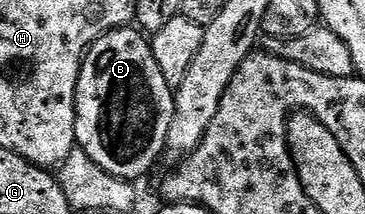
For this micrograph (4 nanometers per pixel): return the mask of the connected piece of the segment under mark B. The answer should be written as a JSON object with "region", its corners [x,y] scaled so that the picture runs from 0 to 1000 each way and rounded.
{"region":[[[367,121],[323,126],[279,164],[279,173],[238,234],[238,252],[227,262],[222,341],[211,360],[211,453],[205,458],[205,664],[214,701],[244,715],[244,734],[255,734],[255,752],[266,752],[266,771],[277,771],[277,790],[288,790],[288,808],[310,808],[310,827],[381,846],[381,832],[433,752],[436,720],[449,720],[449,710],[458,706],[458,626],[468,598],[468,570],[477,542],[479,425],[452,379],[452,355],[441,346],[441,322],[430,304],[430,266],[419,266],[419,229],[414,224],[405,168],[395,159],[389,140],[373,136]]]}

